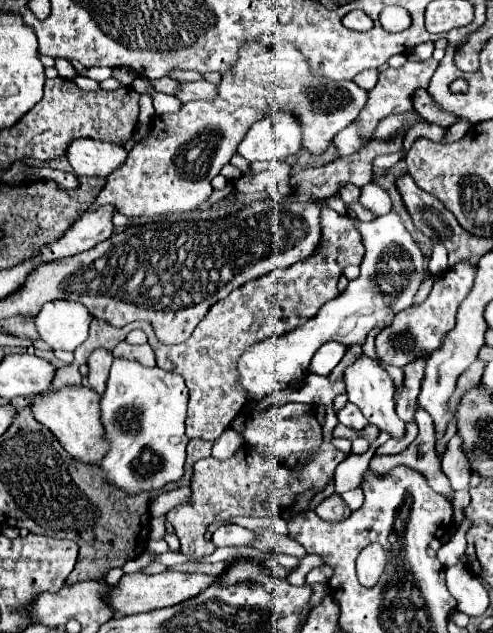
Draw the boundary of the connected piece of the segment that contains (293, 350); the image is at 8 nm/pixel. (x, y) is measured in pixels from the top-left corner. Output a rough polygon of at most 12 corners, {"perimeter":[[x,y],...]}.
{"perimeter":[[396,211],[356,225],[360,277],[302,327],[248,345],[242,415],[324,343],[362,345],[412,305],[424,253]]}

